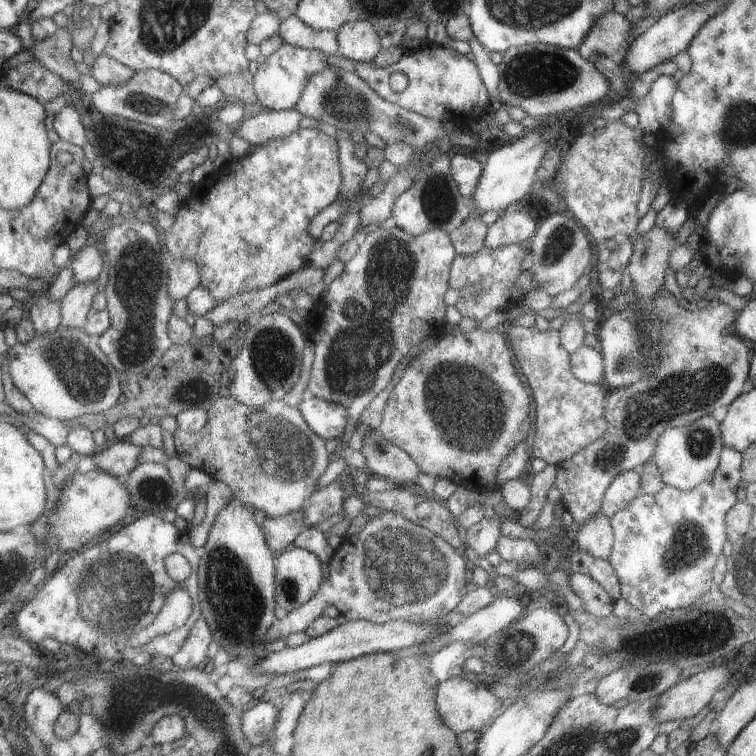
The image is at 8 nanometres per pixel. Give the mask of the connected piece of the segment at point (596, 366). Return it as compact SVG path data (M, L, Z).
M582 344L569 357L572 375L581 382L601 383L603 374L602 357L597 347L586 347Z

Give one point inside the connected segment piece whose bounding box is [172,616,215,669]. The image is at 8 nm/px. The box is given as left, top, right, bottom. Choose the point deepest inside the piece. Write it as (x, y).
(192, 655)

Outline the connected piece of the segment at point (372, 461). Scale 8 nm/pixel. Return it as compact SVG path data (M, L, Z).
M375 430L363 440L360 452L365 457L365 467L369 472L391 480L396 486L413 484L421 473L415 460L401 448L384 442Z

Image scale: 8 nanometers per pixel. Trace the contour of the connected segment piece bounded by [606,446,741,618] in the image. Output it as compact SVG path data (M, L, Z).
M722 446L719 454L718 466L715 468L713 475L709 476L707 480L703 480L703 482L697 484L697 486L694 486L691 490L677 490L677 488L664 485L658 492L651 495L637 492L633 500L629 500L625 506L622 506L611 516L612 547L606 561L609 563L609 566L615 570L615 576L617 576L617 580L619 580L620 597L623 598L633 610L637 610L642 616L653 618L653 616L657 616L657 614L661 614L661 612L665 612L665 610L673 611L678 608L691 608L691 604L693 604L699 596L710 591L709 588L712 582L711 569L716 562L717 556L721 553L721 547L727 540L724 522L725 513L729 510L729 507L733 506L735 501L737 501L735 492L739 482L741 482L741 472L739 472L739 468L741 468L741 456L739 452L735 452L733 448Z

